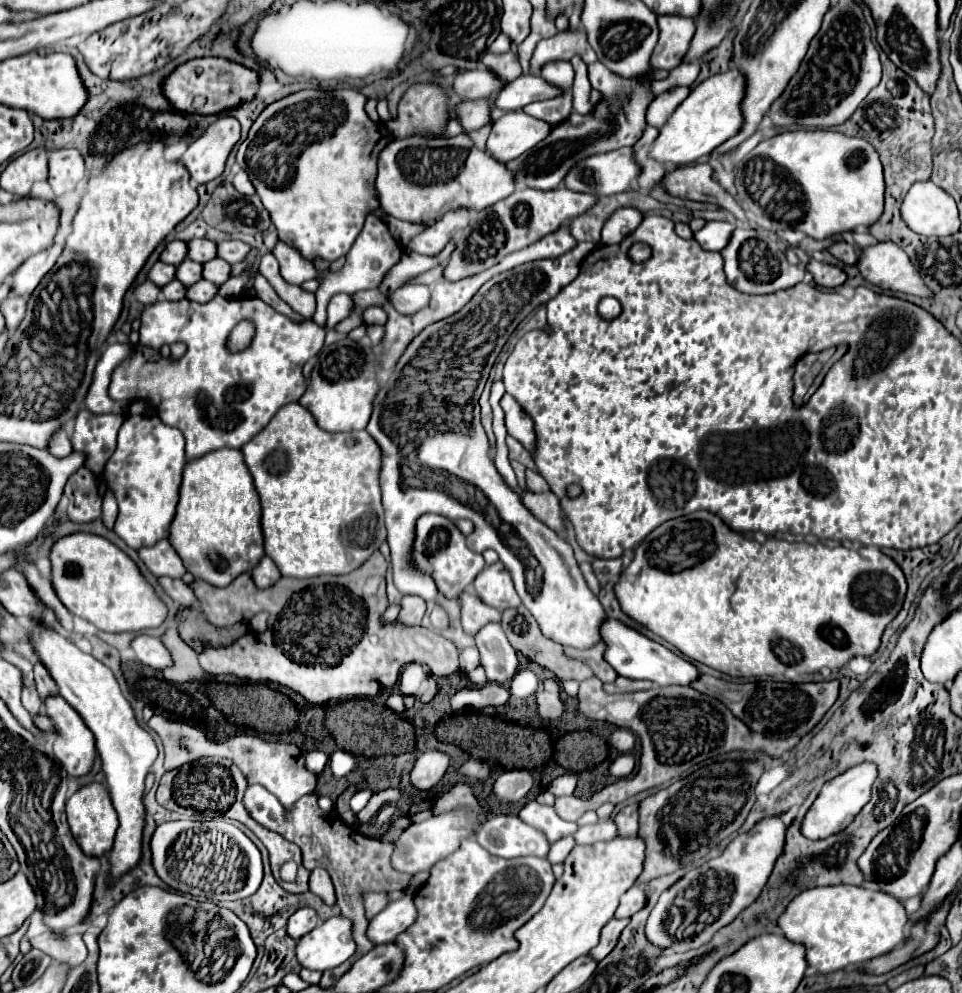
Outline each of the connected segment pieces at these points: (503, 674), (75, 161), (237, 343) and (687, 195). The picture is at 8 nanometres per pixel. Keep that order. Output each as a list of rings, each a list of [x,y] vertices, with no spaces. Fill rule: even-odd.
[[[500,623],[484,625],[476,633],[476,645],[480,649],[480,663],[486,669],[488,679],[500,685],[512,681],[518,671],[518,657]]]
[[[60,149],[50,153],[48,183],[56,197],[70,193],[84,179],[84,159],[76,149]]]
[[[248,321],[240,323],[240,325],[232,331],[232,335],[230,335],[230,349],[234,349],[234,351],[242,351],[244,347],[248,347],[252,335],[254,335],[254,327],[252,327],[252,323],[248,323]]]
[[[696,163],[690,167],[676,167],[666,171],[660,179],[666,193],[680,199],[712,203],[734,213],[736,219],[744,219],[744,211],[738,207],[732,195],[728,195],[716,181],[712,181],[712,167],[708,163]]]

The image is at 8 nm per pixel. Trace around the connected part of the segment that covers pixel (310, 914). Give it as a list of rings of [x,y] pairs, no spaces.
[[[302,907],[288,919],[288,929],[286,931],[292,939],[300,939],[302,935],[310,933],[316,925],[318,925],[316,911],[310,909],[310,907]]]

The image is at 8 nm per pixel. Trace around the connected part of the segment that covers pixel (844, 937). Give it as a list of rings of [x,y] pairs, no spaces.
[[[854,885],[806,889],[798,893],[778,917],[778,927],[784,937],[806,947],[808,967],[814,967],[820,975],[840,971],[848,965],[860,965],[892,951],[906,937],[906,923],[908,915],[902,903],[892,899],[892,895]]]

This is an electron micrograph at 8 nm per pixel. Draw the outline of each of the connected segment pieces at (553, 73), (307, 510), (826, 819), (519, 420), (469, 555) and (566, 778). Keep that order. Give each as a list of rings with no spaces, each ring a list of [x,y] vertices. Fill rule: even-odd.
[[[556,61],[556,63],[550,63],[548,67],[544,67],[544,71],[540,73],[544,81],[552,83],[554,87],[562,89],[562,91],[570,91],[572,87],[572,81],[574,81],[574,71],[572,71],[572,65],[566,63],[566,61]]]
[[[300,403],[282,407],[268,427],[242,447],[262,501],[262,531],[266,555],[274,559],[282,577],[348,575],[358,569],[386,541],[384,507],[380,497],[382,451],[368,431],[328,433]]]
[[[860,763],[856,767],[850,767],[846,773],[834,777],[832,781],[828,781],[802,821],[802,835],[814,841],[820,841],[820,839],[826,839],[826,837],[832,837],[844,831],[848,823],[852,823],[852,819],[868,803],[870,787],[874,779],[876,779],[876,767],[872,763]]]
[[[504,393],[504,397],[500,400],[501,407],[504,407],[506,413],[506,429],[508,433],[518,439],[524,449],[528,449],[530,453],[536,449],[536,431],[534,431],[534,421],[532,417],[528,417],[522,407],[512,401],[512,395]]]
[[[422,515],[416,525],[416,551],[412,553],[418,569],[430,573],[438,585],[438,591],[446,597],[458,597],[460,591],[468,589],[476,575],[484,569],[484,557],[470,551],[466,537],[456,523],[444,515]]]
[[[562,775],[562,777],[556,777],[552,783],[550,783],[550,793],[554,797],[564,797],[564,795],[572,795],[576,789],[576,777],[574,775]]]

